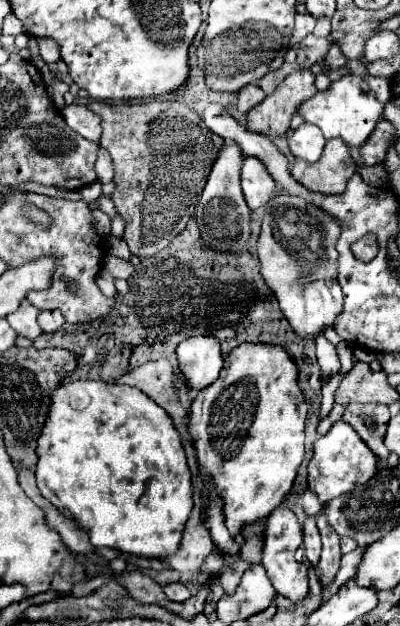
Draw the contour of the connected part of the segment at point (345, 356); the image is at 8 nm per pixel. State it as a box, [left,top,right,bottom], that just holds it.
[336,341,354,373]

